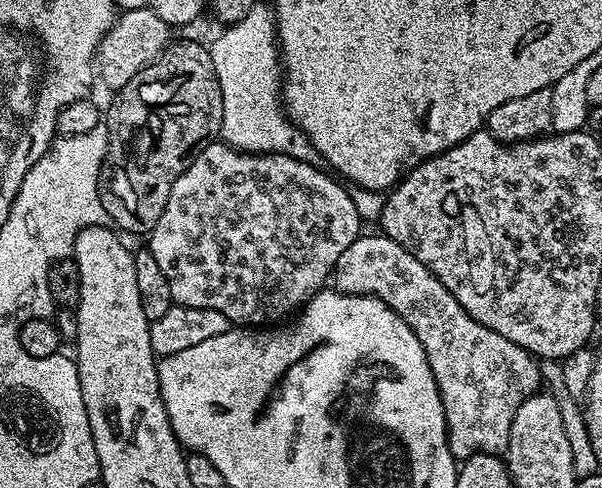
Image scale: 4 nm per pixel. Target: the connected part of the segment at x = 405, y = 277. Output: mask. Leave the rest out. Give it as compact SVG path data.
M376 233L376 235L360 234L359 238L353 241L353 245L349 245L349 249L345 249L345 253L341 253L341 257L337 257L337 265L333 272L333 287L334 290L344 291L347 295L371 295L374 299L380 299L385 305L389 305L389 309L393 309L393 313L397 313L397 317L401 317L401 321L405 321L405 325L409 325L409 329L413 331L417 341L421 341L421 349L425 351L429 369L433 371L433 377L440 393L441 405L445 411L447 444L456 461L465 460L471 455L502 456L506 452L509 445L509 429L513 425L513 413L517 413L521 401L525 401L530 395L536 394L541 387L539 364L536 356L531 355L525 349L521 349L521 345L513 345L513 341L505 341L505 337L501 337L501 333L493 333L493 329L485 329L485 325L481 325L473 317L469 317L469 313L453 297L453 293L449 293L449 289L445 289L445 285L441 285L439 278L425 265L421 265L421 261L417 261L417 257L413 257L413 253L409 253L404 247L397 245L397 241L393 241L388 235L382 233Z

